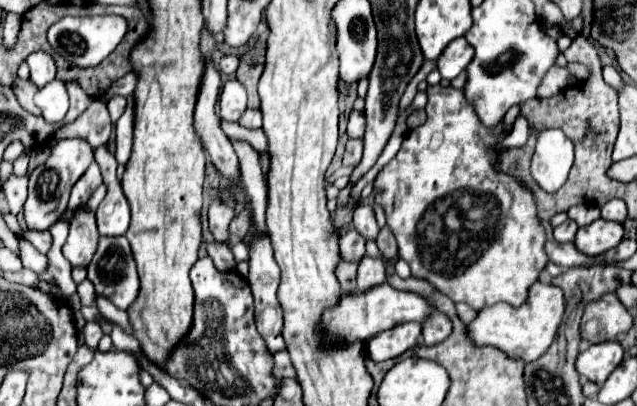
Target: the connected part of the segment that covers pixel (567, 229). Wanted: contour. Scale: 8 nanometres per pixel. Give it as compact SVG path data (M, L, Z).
M568 219L568 221L564 221L562 225L554 227L554 239L560 241L560 243L572 241L572 239L576 237L576 233L578 233L578 225L576 225L572 219Z

